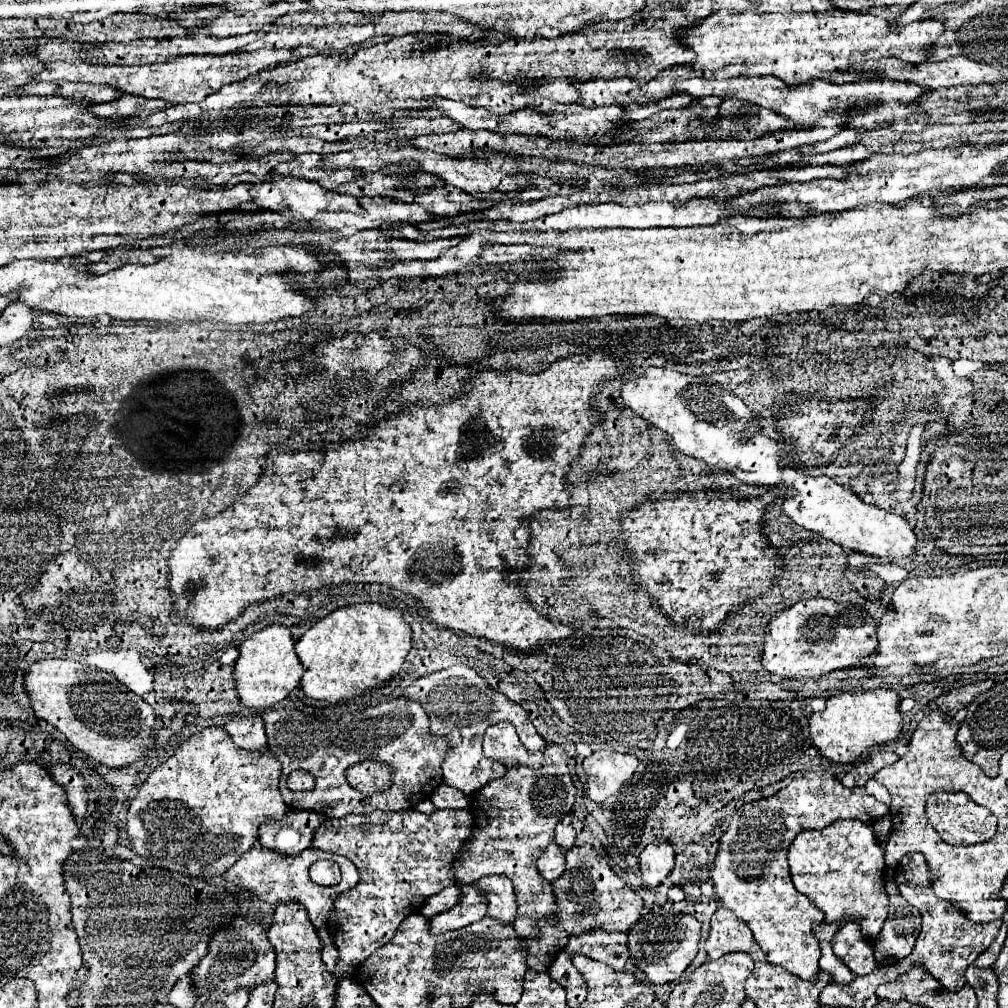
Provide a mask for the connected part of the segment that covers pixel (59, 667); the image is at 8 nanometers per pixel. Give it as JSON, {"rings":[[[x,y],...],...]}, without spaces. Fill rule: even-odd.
{"rings":[[[45,659],[25,671],[25,691],[35,717],[59,727],[79,751],[107,767],[125,767],[153,745],[155,713],[113,675],[69,659]]]}

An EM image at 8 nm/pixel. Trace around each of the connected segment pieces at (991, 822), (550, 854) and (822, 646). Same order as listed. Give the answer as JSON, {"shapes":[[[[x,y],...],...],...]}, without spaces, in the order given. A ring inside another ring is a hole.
{"shapes":[[[[933,793],[927,801],[927,819],[941,835],[941,839],[951,845],[989,841],[997,829],[995,815],[989,813],[985,807],[973,803],[965,793]]],[[[551,843],[539,857],[537,861],[539,873],[547,879],[547,881],[555,881],[557,877],[561,877],[561,873],[565,871],[565,853],[557,843]]],[[[803,599],[793,607],[773,615],[767,627],[763,667],[779,677],[821,677],[835,669],[845,669],[855,665],[859,659],[877,651],[877,621],[867,609],[853,603],[837,603],[833,599]]]]}

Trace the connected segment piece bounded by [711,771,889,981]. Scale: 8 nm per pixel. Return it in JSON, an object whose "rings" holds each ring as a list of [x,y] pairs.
{"rings":[[[827,771],[797,773],[785,789],[775,793],[775,801],[767,799],[767,803],[765,803],[765,799],[761,799],[759,805],[753,805],[753,803],[757,803],[757,801],[751,801],[751,805],[747,805],[747,809],[739,809],[739,813],[735,813],[735,817],[731,817],[725,833],[719,837],[721,845],[719,845],[717,861],[711,869],[714,890],[717,891],[716,894],[721,905],[731,909],[739,919],[743,919],[749,925],[755,941],[767,955],[767,963],[781,965],[789,973],[797,975],[799,979],[813,981],[819,973],[817,961],[821,957],[821,949],[819,949],[819,943],[811,929],[815,923],[821,923],[825,919],[825,913],[819,911],[805,895],[801,895],[795,889],[791,875],[789,875],[787,849],[789,849],[791,841],[795,839],[795,835],[805,829],[823,829],[837,819],[859,819],[867,825],[873,825],[883,815],[887,815],[889,809],[883,803],[879,803],[875,797],[871,797],[865,791],[865,787],[847,789],[841,785],[841,781],[837,777],[833,777]]]}

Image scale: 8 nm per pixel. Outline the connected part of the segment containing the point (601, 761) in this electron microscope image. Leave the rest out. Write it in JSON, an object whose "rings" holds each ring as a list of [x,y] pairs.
{"rings":[[[611,745],[607,749],[593,751],[583,761],[583,769],[587,773],[587,795],[593,801],[603,803],[611,793],[623,787],[637,767],[639,759],[635,755],[613,749]]]}

